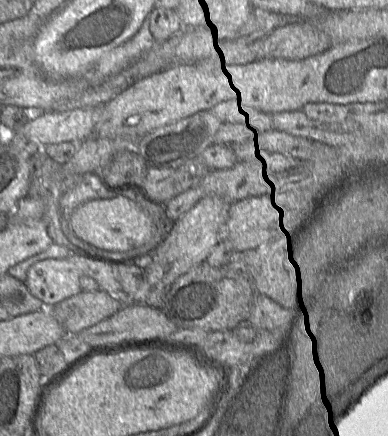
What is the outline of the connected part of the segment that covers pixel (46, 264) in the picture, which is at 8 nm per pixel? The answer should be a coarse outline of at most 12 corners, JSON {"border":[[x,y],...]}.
{"border":[[50,258],[28,269],[25,284],[45,307],[82,291],[80,270]]}

